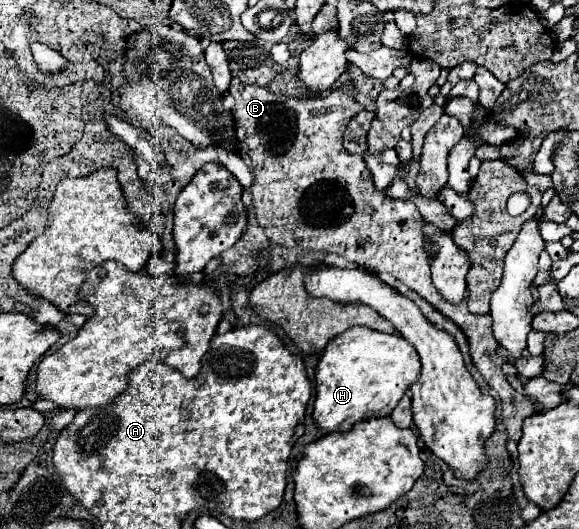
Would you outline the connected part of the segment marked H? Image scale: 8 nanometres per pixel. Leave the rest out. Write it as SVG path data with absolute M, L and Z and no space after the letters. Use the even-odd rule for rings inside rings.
M353 326L343 334L331 338L319 358L315 368L315 404L313 404L313 420L325 432L347 432L359 420L369 418L387 418L391 416L397 402L405 396L409 384L417 380L421 372L419 354L415 348L401 338L399 334L383 334L365 326Z

